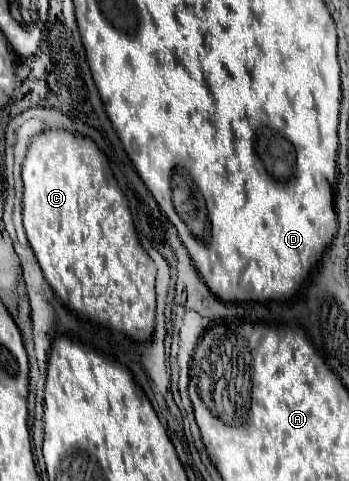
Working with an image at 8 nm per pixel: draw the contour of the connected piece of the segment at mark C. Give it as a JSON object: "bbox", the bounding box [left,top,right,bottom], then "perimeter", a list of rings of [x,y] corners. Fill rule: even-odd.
{"bbox":[23,129,155,341],"perimeter":[[[47,129],[33,137],[23,161],[23,223],[47,283],[69,309],[137,341],[147,341],[153,335],[155,265],[139,243],[129,201],[93,139],[73,135],[67,129]]]}

